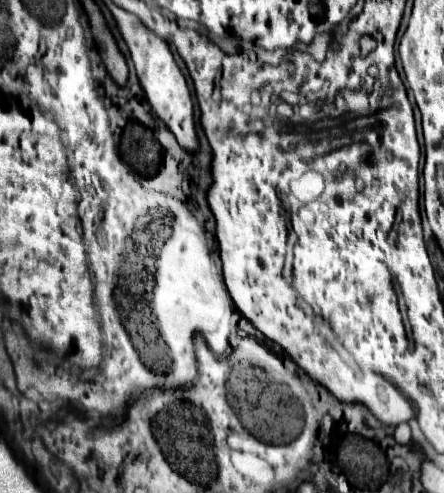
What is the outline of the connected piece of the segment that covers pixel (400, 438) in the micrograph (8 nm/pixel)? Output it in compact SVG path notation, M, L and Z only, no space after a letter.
M402 423L398 425L393 433L393 437L398 442L398 444L408 444L412 440L412 433L409 425L407 423Z

